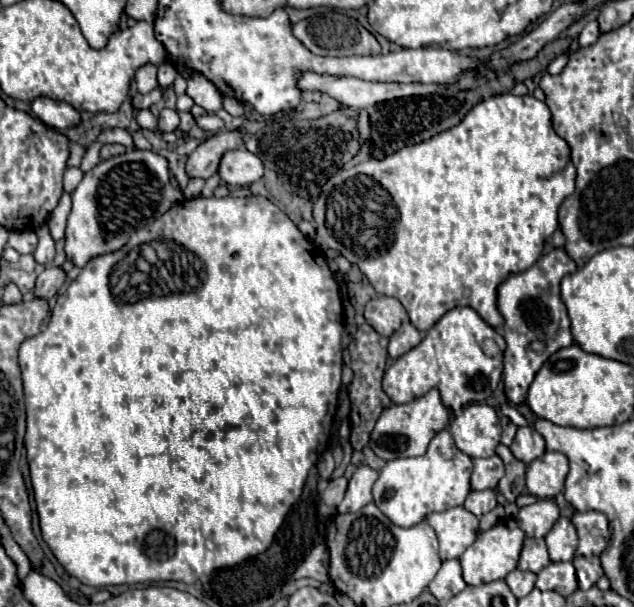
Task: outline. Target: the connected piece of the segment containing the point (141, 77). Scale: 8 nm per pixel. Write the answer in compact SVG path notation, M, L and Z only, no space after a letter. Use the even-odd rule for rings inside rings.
M142 65L136 71L134 79L136 79L136 85L138 85L138 93L142 93L142 95L150 93L158 85L158 81L156 81L156 67L154 65Z

